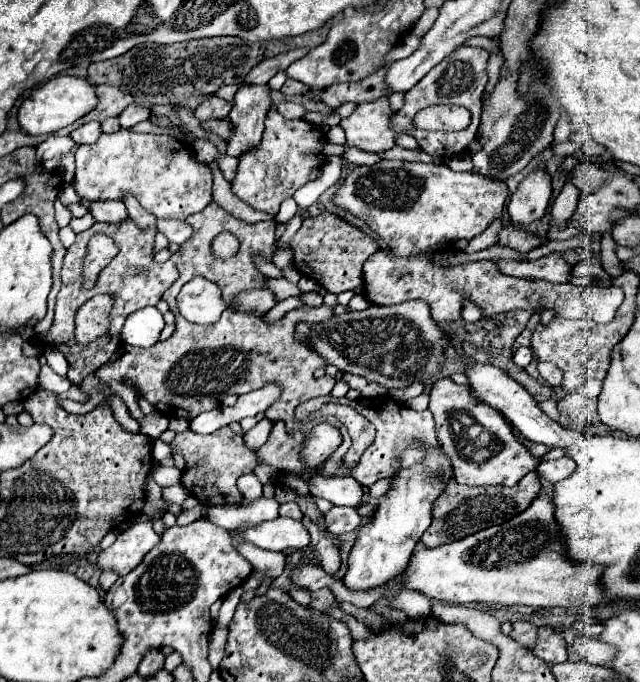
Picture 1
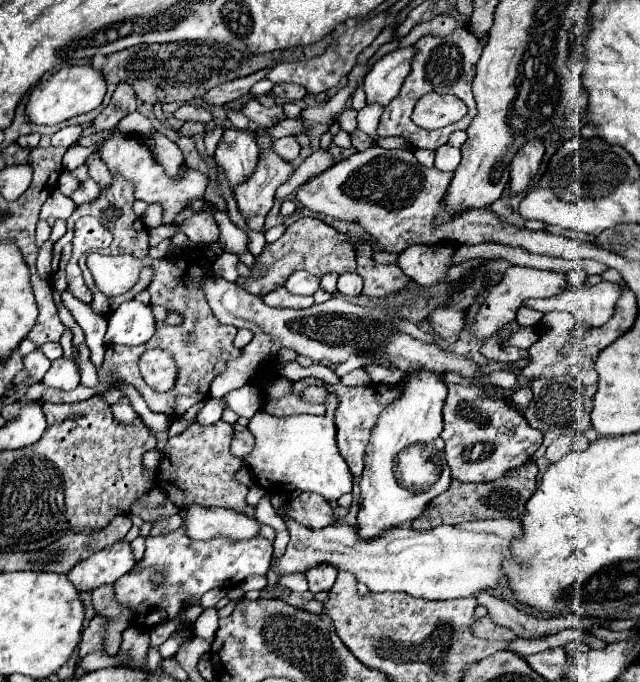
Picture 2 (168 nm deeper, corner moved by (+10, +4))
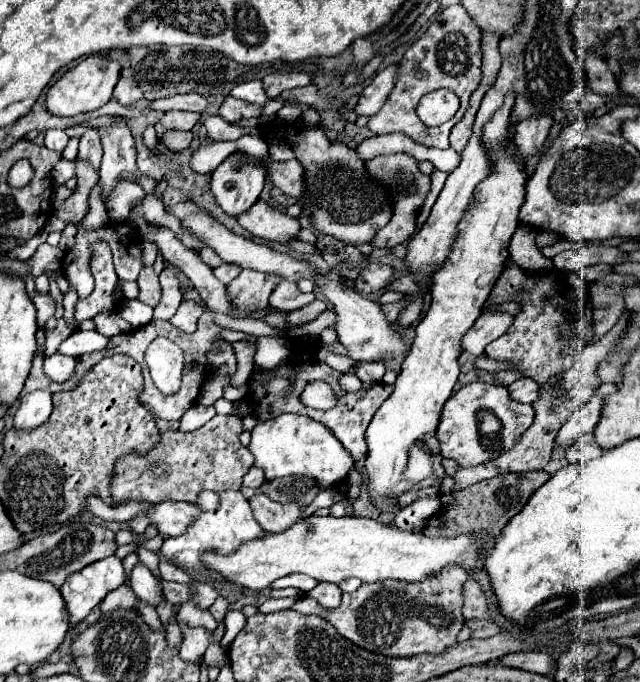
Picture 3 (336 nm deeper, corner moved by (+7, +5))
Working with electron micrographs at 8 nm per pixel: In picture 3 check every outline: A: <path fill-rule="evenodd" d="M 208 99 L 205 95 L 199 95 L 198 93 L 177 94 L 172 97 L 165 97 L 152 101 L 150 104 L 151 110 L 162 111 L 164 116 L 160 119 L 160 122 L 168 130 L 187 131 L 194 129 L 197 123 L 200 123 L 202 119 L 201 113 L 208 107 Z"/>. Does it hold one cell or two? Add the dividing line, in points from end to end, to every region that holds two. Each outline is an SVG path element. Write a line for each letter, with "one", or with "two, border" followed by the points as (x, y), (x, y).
A: two, border (164, 112), (166, 110), (179, 109), (200, 113)

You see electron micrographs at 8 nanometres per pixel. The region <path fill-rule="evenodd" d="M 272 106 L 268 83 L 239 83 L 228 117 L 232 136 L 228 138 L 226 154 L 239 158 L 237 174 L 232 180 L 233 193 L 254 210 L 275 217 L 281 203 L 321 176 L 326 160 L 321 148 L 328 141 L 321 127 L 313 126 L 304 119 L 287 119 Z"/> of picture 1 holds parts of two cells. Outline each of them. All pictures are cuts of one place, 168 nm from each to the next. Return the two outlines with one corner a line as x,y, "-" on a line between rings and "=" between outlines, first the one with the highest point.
239,83
234,106
229,113
232,136
228,138
228,156
239,157
261,143
264,121
272,109
271,87
265,84
=
272,107
264,121
261,143
238,157
237,174
232,180
233,193
254,210
275,217
281,203
321,176
326,160
321,148
328,142
325,137
321,127
304,119
287,119

